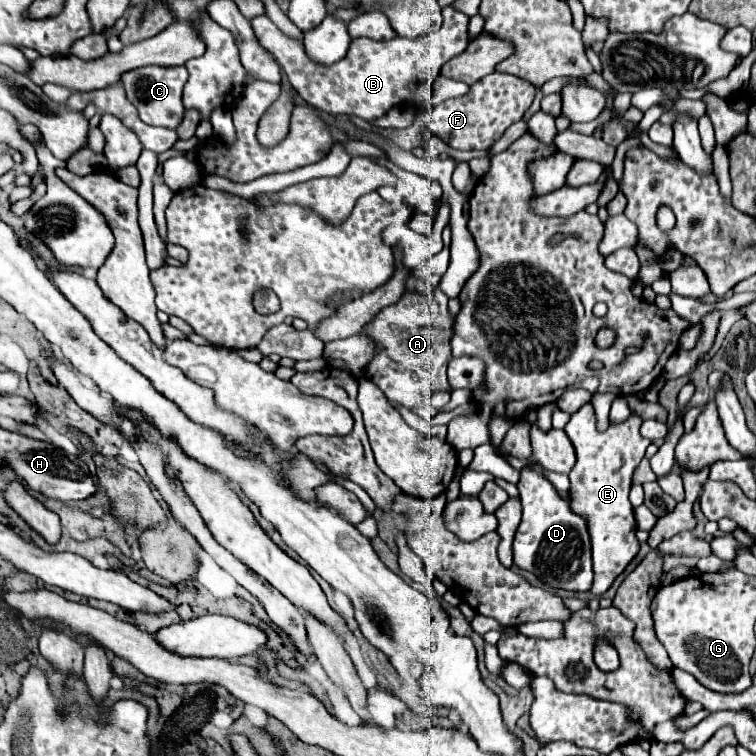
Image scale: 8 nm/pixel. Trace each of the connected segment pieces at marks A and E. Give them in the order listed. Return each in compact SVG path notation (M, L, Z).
M436 290L434 298L406 292L396 304L378 312L364 334L374 338L380 348L370 368L366 368L366 378L374 382L388 400L404 408L416 408L420 398L428 402L434 392L452 390L446 378L446 366L452 356L450 338L454 336L454 316L448 312L448 296L442 290Z
M588 402L576 414L572 414L570 422L564 428L576 448L576 464L570 470L568 504L574 514L586 520L592 540L594 586L590 592L594 596L602 596L640 550L640 542L636 538L634 508L628 500L628 494L632 486L632 474L650 444L650 440L640 436L642 422L644 420L632 412L624 422L610 424L604 432L600 432L596 428L594 408Z

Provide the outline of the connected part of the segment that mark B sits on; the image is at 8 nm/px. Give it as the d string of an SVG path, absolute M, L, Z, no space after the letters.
M452 6L444 8L444 24L438 32L426 34L420 38L400 38L394 40L370 40L356 38L350 44L348 54L336 64L318 64L306 56L302 40L290 38L280 32L268 16L258 16L252 20L252 28L260 44L276 58L276 62L286 72L294 90L304 98L306 104L312 104L326 114L354 114L362 120L376 120L384 116L394 106L416 108L428 98L428 86L434 84L434 78L440 74L440 68L454 56L466 50L470 18L458 12Z

